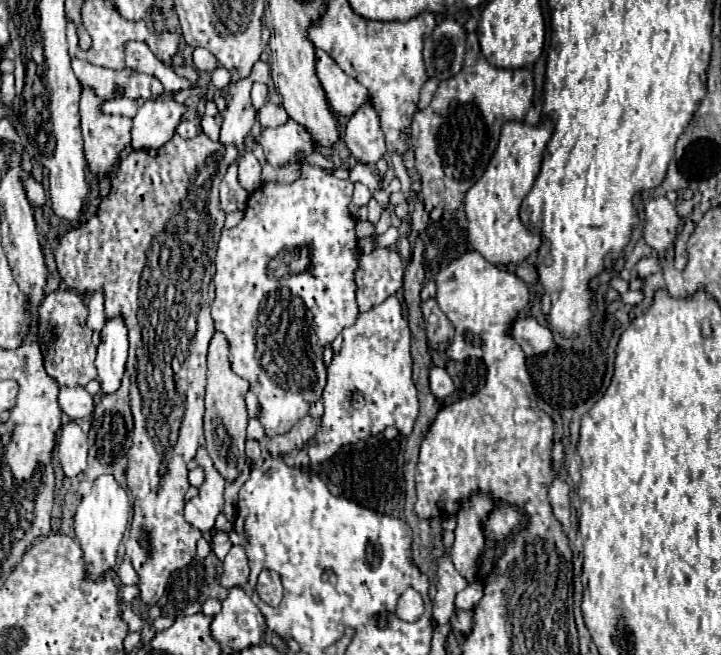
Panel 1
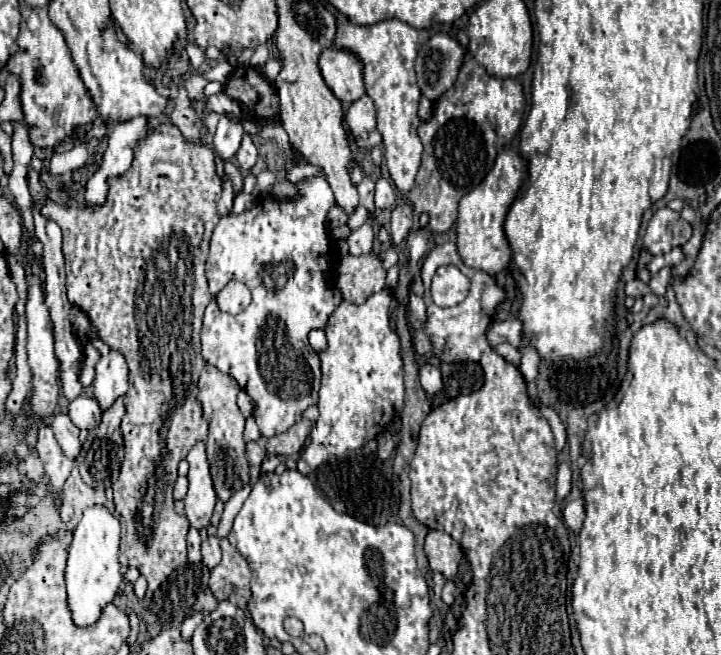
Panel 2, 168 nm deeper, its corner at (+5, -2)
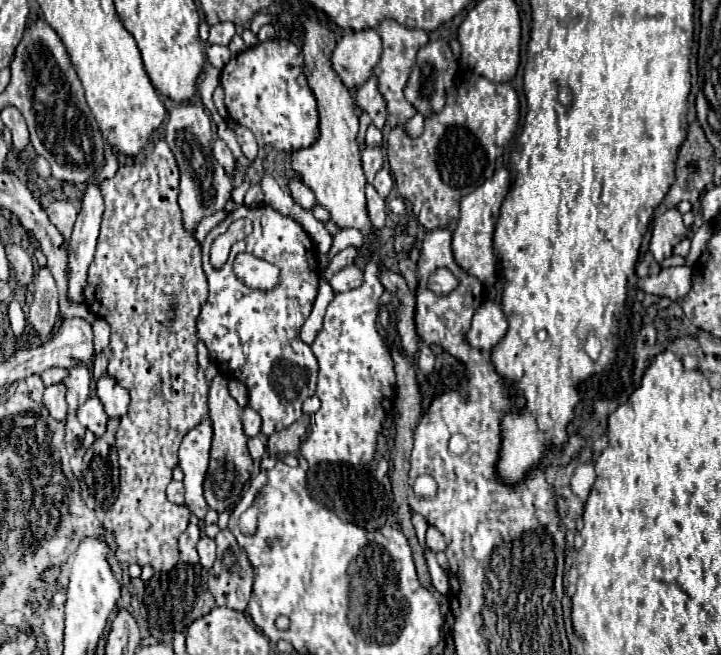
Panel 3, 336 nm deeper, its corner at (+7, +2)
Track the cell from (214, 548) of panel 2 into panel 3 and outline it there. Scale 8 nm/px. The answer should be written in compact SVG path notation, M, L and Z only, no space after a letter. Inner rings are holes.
M201 535L201 541L197 543L197 551L199 551L199 561L205 569L209 569L213 565L215 559L215 541L209 539L207 535Z

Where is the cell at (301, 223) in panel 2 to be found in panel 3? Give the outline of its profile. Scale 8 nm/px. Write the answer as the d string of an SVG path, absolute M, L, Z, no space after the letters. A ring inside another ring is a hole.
M243 205L233 209L217 227L209 231L201 249L203 271L209 281L209 299L201 309L197 335L207 345L217 369L245 383L249 407L253 407L263 419L263 433L271 435L275 431L287 429L301 417L301 403L315 395L317 385L317 359L311 347L299 337L299 331L317 297L317 251L313 249L309 235L295 219L283 217L267 205ZM239 217L249 217L253 221L253 233L243 241L237 241L231 247L227 263L221 269L215 269L209 263L211 243ZM243 251L269 259L269 263L275 263L281 269L281 283L273 291L253 291L233 275L233 259Z

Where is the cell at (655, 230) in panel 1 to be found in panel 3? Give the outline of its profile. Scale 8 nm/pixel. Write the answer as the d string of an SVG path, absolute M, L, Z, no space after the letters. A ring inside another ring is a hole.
M669 209L655 219L655 229L651 235L651 253L661 263L663 259L673 255L673 247L687 237L687 229L683 225L681 213L677 209Z

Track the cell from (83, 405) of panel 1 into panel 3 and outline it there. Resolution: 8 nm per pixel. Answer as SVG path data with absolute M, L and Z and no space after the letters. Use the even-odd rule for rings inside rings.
M97 395L89 397L85 401L85 405L79 407L79 413L77 413L79 421L83 427L87 427L89 431L93 431L97 437L101 437L105 433L105 425L109 421L109 417L105 415L105 409L103 409L103 403L101 399L97 399Z

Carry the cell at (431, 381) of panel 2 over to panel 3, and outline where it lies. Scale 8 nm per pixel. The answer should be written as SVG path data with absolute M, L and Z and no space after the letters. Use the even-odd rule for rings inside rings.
M419 339L419 359L417 359L417 365L419 365L419 369L425 375L429 375L433 371L433 365L435 365L435 355L431 353L429 345L423 343L423 339Z

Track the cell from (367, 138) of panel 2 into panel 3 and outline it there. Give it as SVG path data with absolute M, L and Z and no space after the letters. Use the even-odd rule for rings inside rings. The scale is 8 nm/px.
M371 77L367 83L363 83L357 93L355 93L355 103L359 109L367 111L373 125L383 129L385 121L387 121L387 103L377 87L377 77Z

